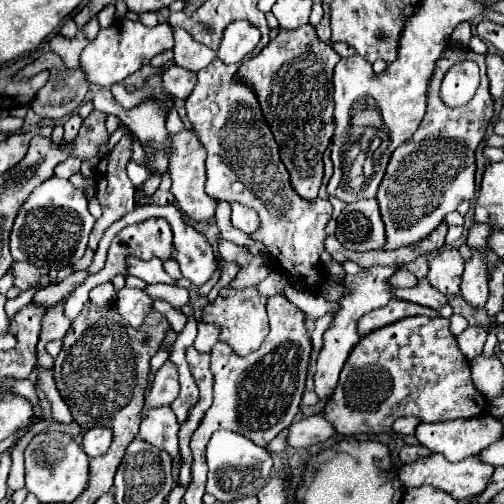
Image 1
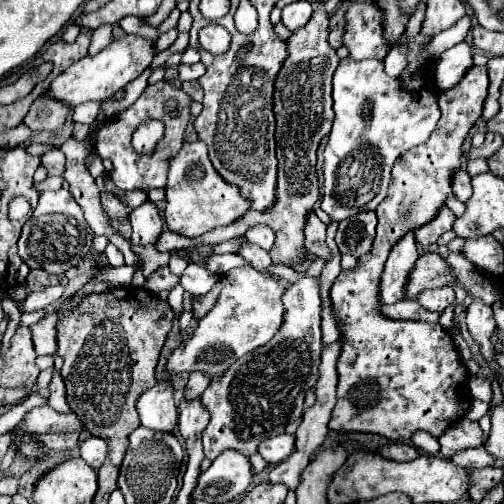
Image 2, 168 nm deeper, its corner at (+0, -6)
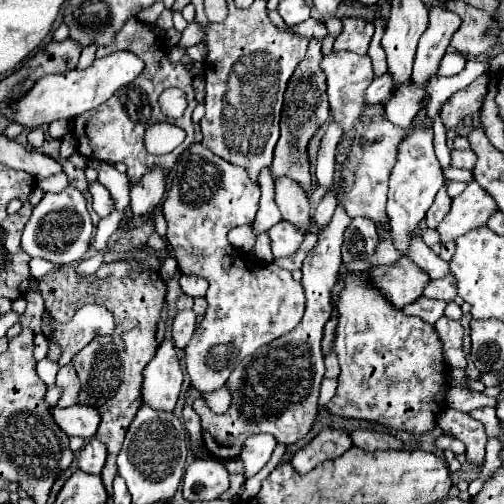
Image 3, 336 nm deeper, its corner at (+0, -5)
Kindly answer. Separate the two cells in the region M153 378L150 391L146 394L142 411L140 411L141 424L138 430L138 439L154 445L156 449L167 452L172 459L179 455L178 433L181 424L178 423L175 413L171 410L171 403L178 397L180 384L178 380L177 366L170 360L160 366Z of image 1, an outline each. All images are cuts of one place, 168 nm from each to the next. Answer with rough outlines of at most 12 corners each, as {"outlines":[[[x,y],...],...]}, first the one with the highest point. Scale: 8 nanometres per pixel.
{"outlines":[[[160,366],[146,394],[140,418],[171,406],[180,384],[177,366]],[[170,406],[142,417],[138,439],[179,455],[181,424]]]}

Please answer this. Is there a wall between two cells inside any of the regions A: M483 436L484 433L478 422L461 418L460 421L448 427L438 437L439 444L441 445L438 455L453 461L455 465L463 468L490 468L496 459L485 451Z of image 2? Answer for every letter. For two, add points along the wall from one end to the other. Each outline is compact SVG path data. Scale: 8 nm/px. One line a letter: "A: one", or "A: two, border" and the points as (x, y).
A: two, border (483, 446), (462, 448), (449, 459)

